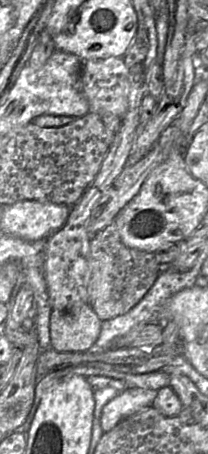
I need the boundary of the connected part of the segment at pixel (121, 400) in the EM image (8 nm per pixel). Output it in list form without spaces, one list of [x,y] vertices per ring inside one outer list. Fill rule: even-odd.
[[[128,387],[109,401],[101,414],[101,426],[104,432],[112,430],[121,420],[147,407],[153,406],[156,391]]]

